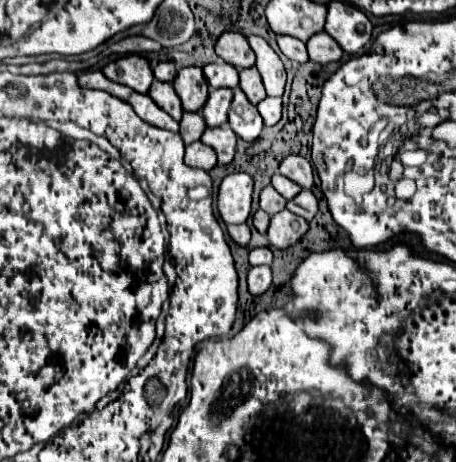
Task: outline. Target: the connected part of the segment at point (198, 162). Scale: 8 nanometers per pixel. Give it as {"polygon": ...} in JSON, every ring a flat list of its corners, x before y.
{"polygon":[[193,142,185,148,185,164,191,168,201,168,201,170,211,170,217,160,215,160,215,152,213,148,201,144,201,142]]}

